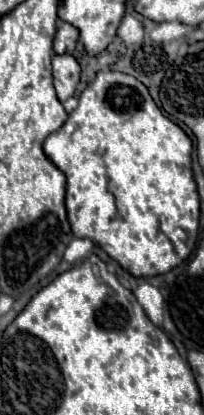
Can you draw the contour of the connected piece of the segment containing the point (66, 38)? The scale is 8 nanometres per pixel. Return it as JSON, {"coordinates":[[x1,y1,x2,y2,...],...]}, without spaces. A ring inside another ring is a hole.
{"coordinates":[[59,20,57,24,57,34,55,34,55,42,53,42,53,48,55,48,55,54,71,54,77,46,77,40,79,40,79,30,63,20]]}

